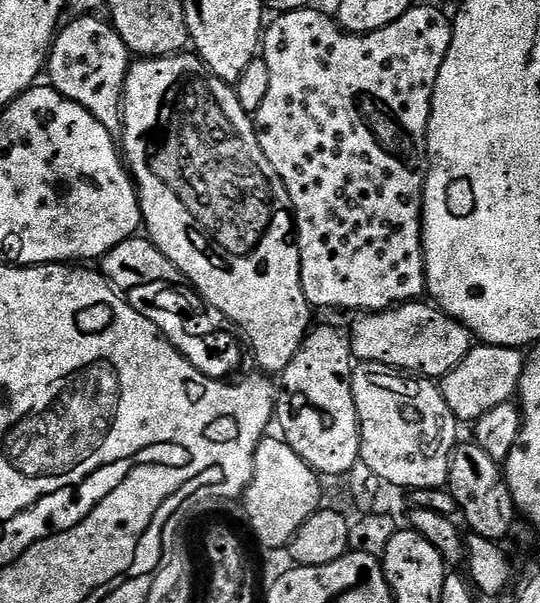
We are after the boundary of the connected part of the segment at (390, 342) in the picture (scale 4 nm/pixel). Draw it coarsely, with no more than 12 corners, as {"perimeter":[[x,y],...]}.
{"perimeter":[[435,303],[365,312],[357,361],[439,378],[474,346]]}

